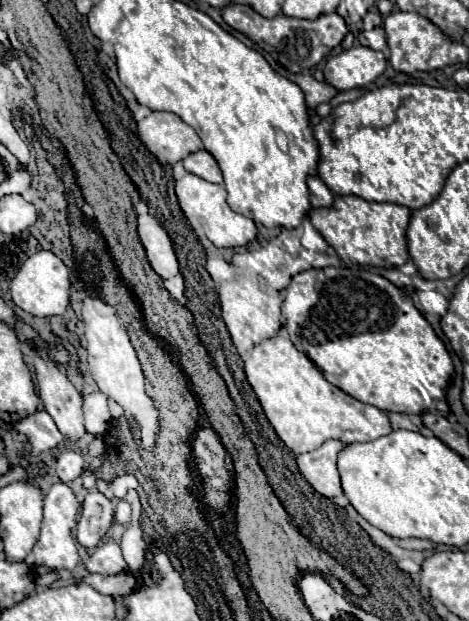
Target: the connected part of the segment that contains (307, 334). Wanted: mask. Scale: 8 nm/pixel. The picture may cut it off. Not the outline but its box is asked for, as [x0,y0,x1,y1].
[281,267,453,415]

